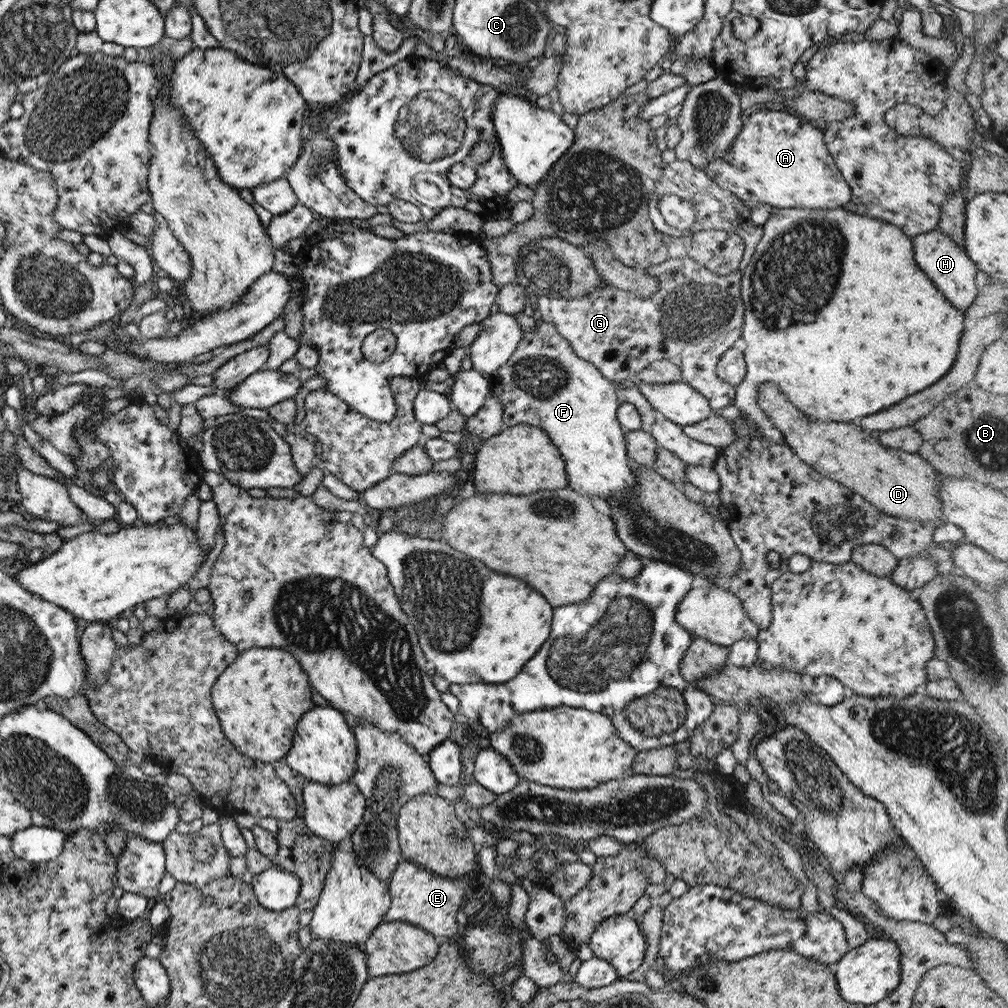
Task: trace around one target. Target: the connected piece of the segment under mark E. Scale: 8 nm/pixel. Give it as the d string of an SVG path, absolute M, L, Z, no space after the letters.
M401 860L388 882L390 903L383 913L383 922L405 922L419 927L438 939L447 939L457 932L456 913L467 892L475 885L477 873L461 877L437 876L425 868Z

